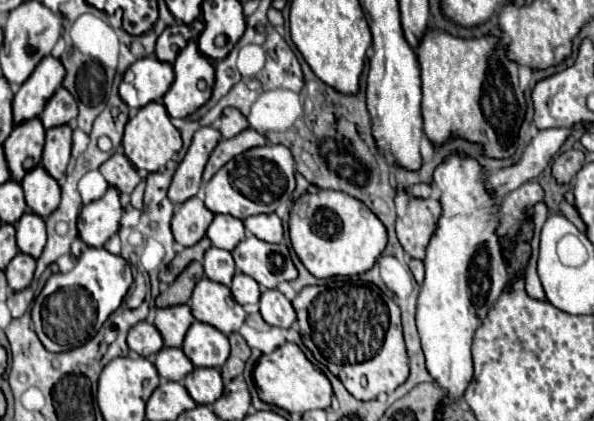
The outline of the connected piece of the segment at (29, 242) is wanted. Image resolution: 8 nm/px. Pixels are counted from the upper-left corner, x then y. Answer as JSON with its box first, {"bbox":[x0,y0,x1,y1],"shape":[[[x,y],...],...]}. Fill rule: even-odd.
{"bbox":[16,211,46,259],"shape":[[[26,211],[20,217],[20,221],[16,221],[16,243],[22,253],[38,259],[46,245],[44,219],[36,217],[36,213],[32,213],[32,211]]]}

